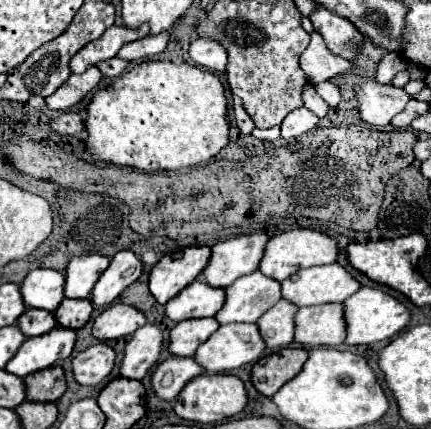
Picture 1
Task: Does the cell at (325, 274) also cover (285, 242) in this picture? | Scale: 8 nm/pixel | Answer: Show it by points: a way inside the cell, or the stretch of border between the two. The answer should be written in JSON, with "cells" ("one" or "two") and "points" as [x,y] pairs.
{"cells":"two","points":[[280,282],[284,281],[285,278],[291,277],[294,273],[297,273],[302,269],[332,264],[336,262]]}

